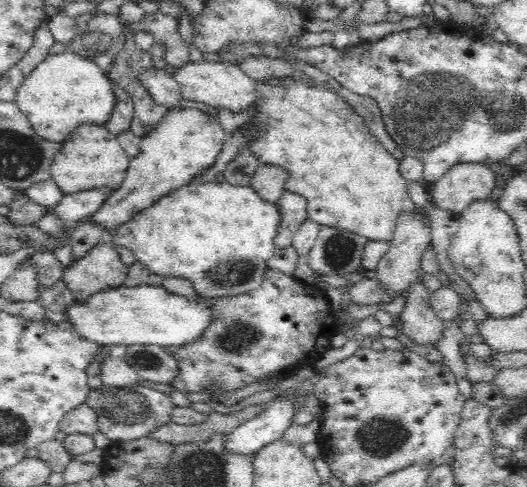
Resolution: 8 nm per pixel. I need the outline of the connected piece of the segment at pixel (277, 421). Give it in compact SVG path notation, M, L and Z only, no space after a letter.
M277 395L263 412L241 424L228 436L227 451L257 454L265 446L284 439L297 409L287 395Z

